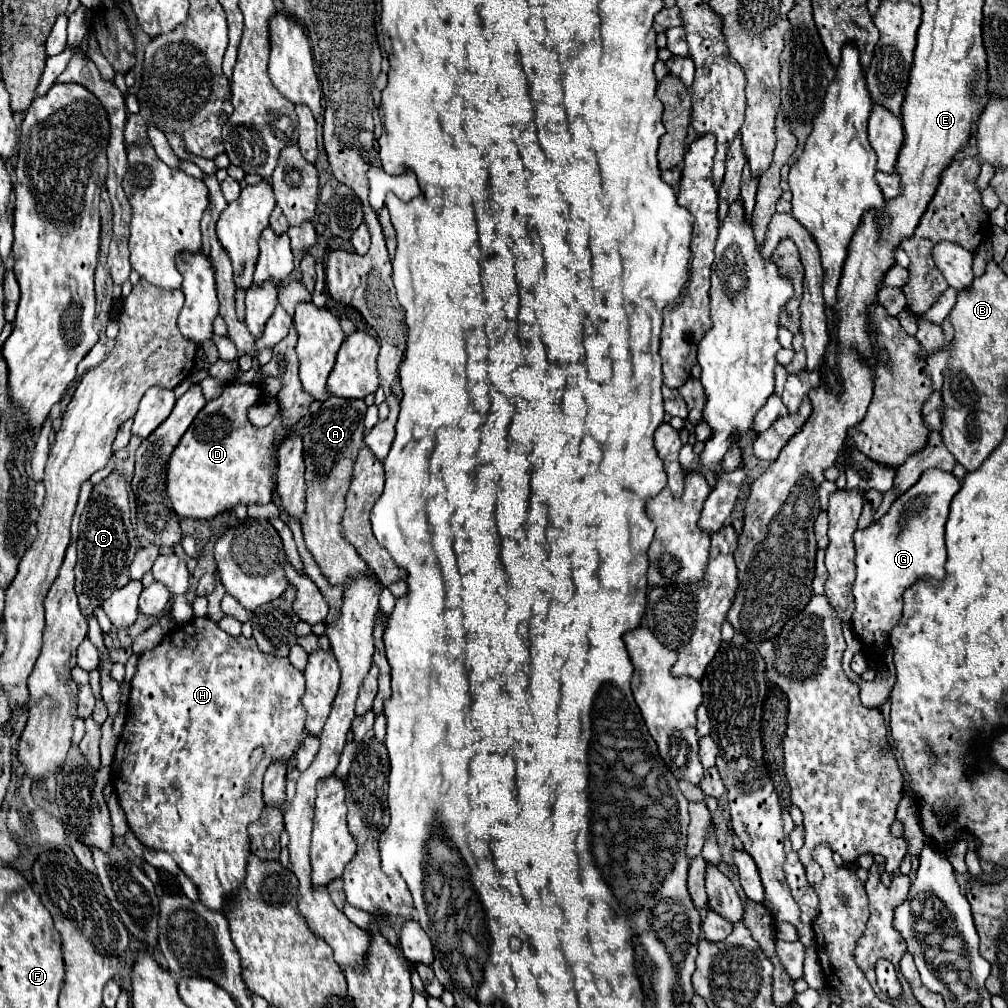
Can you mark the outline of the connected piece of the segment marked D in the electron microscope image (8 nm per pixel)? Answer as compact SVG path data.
M227 384L223 394L209 400L193 426L183 434L167 462L167 496L179 518L213 518L237 504L269 504L273 490L273 470L277 458L271 454L275 432L281 426L281 416L265 428L255 428L247 420L247 410L261 396L255 384Z

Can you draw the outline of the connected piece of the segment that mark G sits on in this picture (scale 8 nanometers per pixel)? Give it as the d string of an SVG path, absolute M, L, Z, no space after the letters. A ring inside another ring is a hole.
M929 468L925 474L921 474L915 486L893 502L891 510L879 522L855 532L857 580L853 584L855 612L851 622L873 664L883 660L883 652L889 646L889 632L901 618L901 594L905 588L927 574L937 580L943 578L943 562L947 560L943 548L943 526L947 522L949 504L959 492L959 486L961 482L951 472ZM869 644L875 648L873 654L869 654Z

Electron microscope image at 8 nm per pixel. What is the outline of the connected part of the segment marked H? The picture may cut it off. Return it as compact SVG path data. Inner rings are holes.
M195 618L189 624L181 624L179 628L167 632L159 646L155 646L153 650L147 650L139 656L137 672L131 680L131 694L129 694L129 704L127 704L125 728L123 728L121 738L119 738L119 744L117 744L115 760L111 764L113 786L115 786L115 792L119 796L119 804L127 816L129 828L137 836L137 840L147 848L163 850L163 852L171 854L171 858L177 862L177 866L181 870L185 870L185 874L195 882L195 886L199 890L199 900L211 910L223 912L227 894L233 894L239 888L239 884L245 880L245 864L247 864L247 858L251 854L249 838L247 838L247 826L251 822L259 820L259 814L263 808L261 780L263 780L267 766L275 760L281 760L281 758L289 760L305 736L305 708L301 704L303 694L305 694L303 672L295 670L287 658L275 658L275 656L259 652L253 638L245 638L245 636L231 638L227 632L223 632L209 618ZM255 748L263 748L263 760L261 760L261 766L257 766L257 768L253 768L249 762L251 752Z

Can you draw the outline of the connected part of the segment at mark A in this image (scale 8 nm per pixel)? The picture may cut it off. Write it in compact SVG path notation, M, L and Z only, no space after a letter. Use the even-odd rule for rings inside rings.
M331 396L327 398L315 414L309 414L299 422L299 434L305 444L305 514L301 516L303 536L309 552L319 564L321 572L329 578L331 584L345 586L349 576L369 574L369 566L355 552L355 548L345 542L341 534L341 514L345 510L345 492L349 488L353 460L363 446L363 416L367 404L363 400L347 400Z

